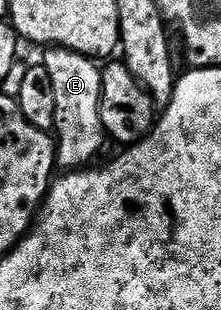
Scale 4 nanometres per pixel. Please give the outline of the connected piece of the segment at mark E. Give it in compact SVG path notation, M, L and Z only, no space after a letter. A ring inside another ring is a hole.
M48 46L41 65L49 69L53 80L53 97L57 101L54 142L57 144L57 163L63 169L83 169L105 144L101 125L101 85L103 73L100 64L86 55L64 47Z

